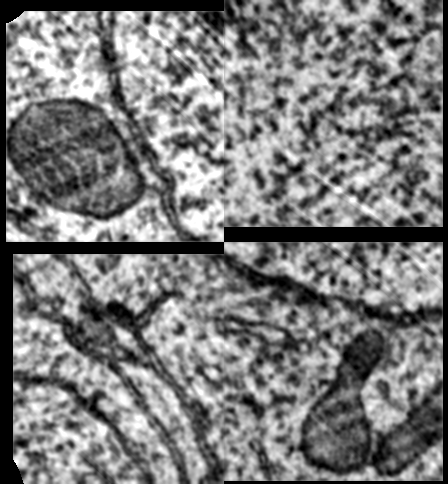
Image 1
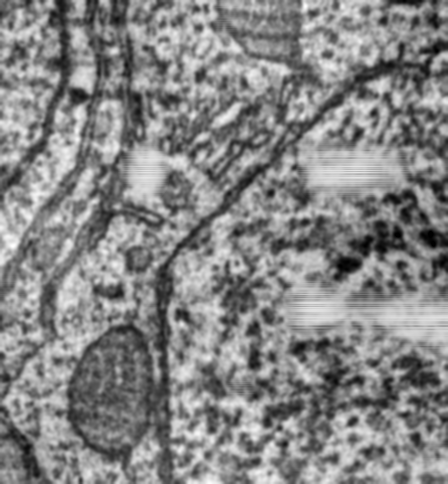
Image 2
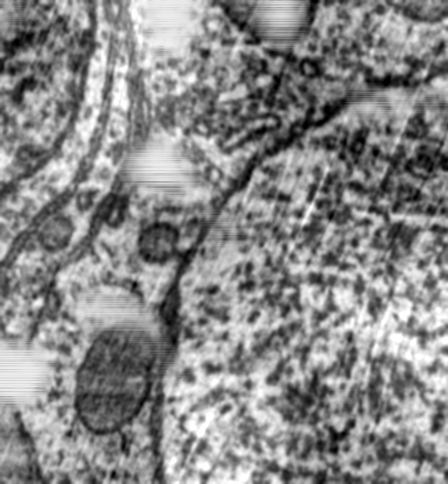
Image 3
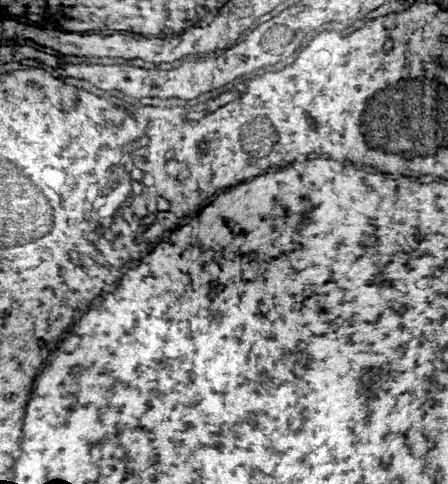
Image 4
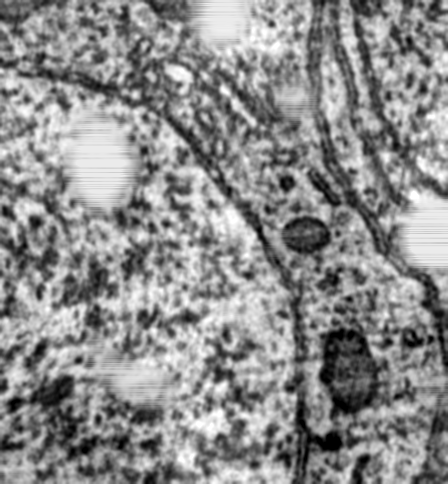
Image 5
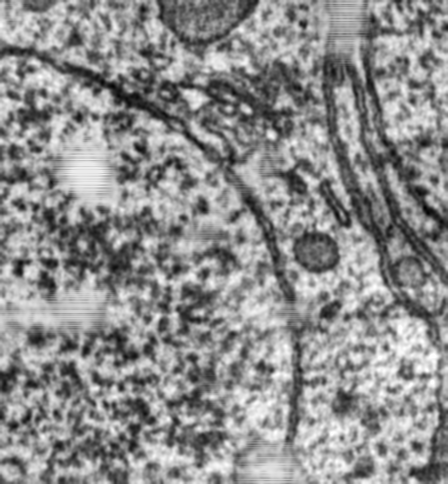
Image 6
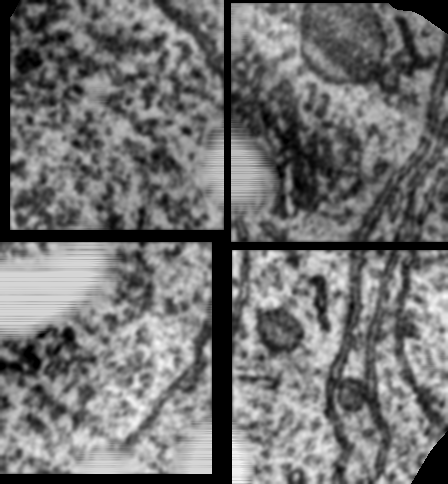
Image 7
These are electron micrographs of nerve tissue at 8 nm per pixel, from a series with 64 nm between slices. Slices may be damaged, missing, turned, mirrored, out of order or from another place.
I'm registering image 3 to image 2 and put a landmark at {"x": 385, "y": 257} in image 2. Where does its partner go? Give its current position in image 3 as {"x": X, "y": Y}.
{"x": 389, "y": 248}

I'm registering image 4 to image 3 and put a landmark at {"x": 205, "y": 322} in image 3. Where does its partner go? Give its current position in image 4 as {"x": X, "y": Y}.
{"x": 337, "y": 201}

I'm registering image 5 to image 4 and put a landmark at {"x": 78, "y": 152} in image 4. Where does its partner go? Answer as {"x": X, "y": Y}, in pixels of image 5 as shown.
{"x": 252, "y": 49}

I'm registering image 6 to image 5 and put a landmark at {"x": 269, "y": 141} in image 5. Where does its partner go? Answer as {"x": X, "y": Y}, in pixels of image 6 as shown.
{"x": 285, "y": 150}

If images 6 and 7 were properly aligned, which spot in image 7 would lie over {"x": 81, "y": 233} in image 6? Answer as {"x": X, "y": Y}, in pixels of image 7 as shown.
{"x": 96, "y": 170}

